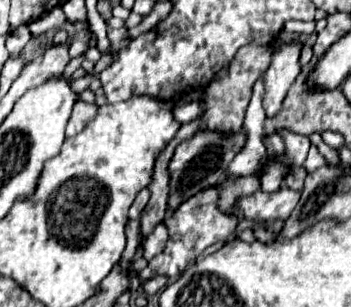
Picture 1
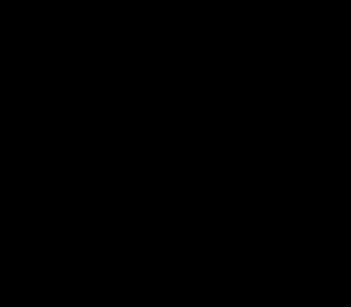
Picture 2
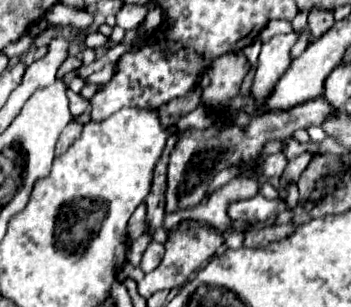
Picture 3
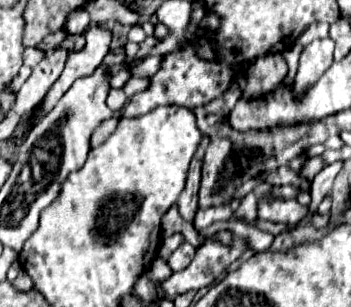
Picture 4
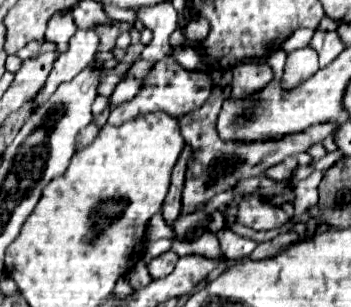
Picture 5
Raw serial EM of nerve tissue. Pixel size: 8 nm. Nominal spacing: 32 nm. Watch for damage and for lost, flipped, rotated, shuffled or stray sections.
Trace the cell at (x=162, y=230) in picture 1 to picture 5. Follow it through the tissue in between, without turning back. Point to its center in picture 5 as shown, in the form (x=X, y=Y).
(x=162, y=267)

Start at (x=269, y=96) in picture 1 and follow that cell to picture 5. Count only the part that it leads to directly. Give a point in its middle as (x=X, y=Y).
(x=301, y=65)

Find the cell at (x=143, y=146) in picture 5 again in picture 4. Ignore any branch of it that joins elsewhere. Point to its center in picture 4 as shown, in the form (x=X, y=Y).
(x=105, y=230)

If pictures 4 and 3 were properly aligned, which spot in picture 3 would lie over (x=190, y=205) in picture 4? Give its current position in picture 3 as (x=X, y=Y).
(x=157, y=207)

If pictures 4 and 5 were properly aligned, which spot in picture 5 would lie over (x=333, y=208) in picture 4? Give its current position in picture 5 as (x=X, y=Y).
(x=317, y=215)

